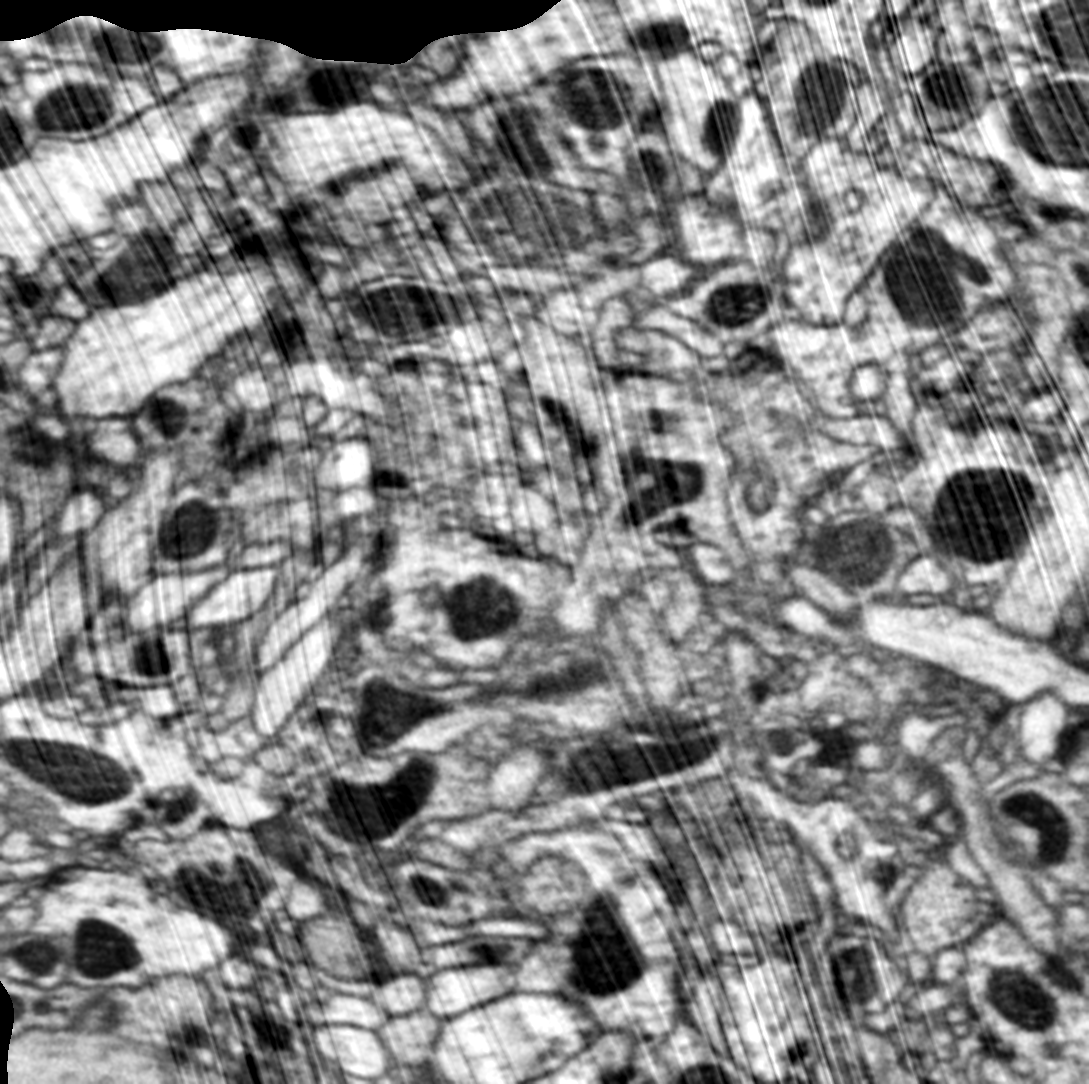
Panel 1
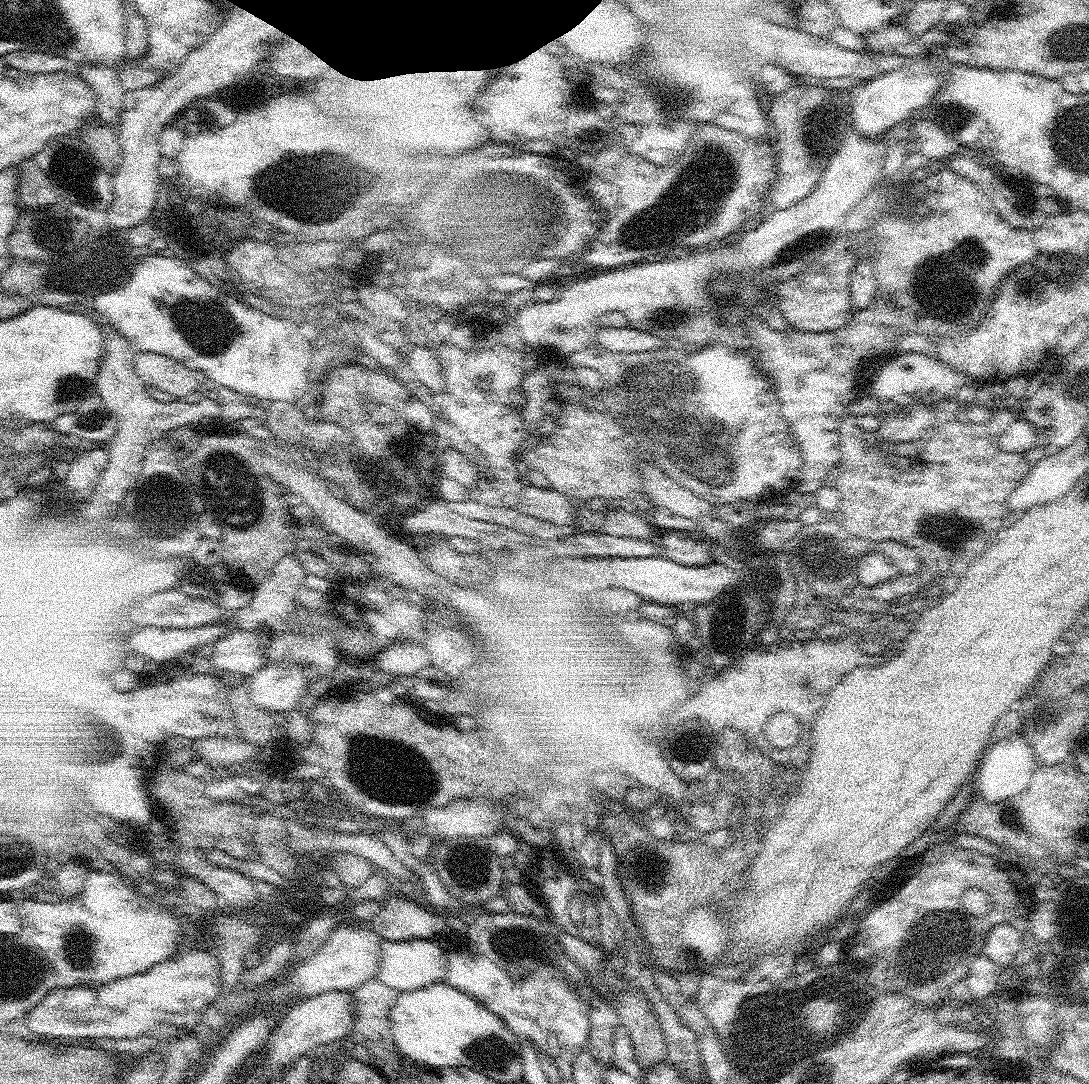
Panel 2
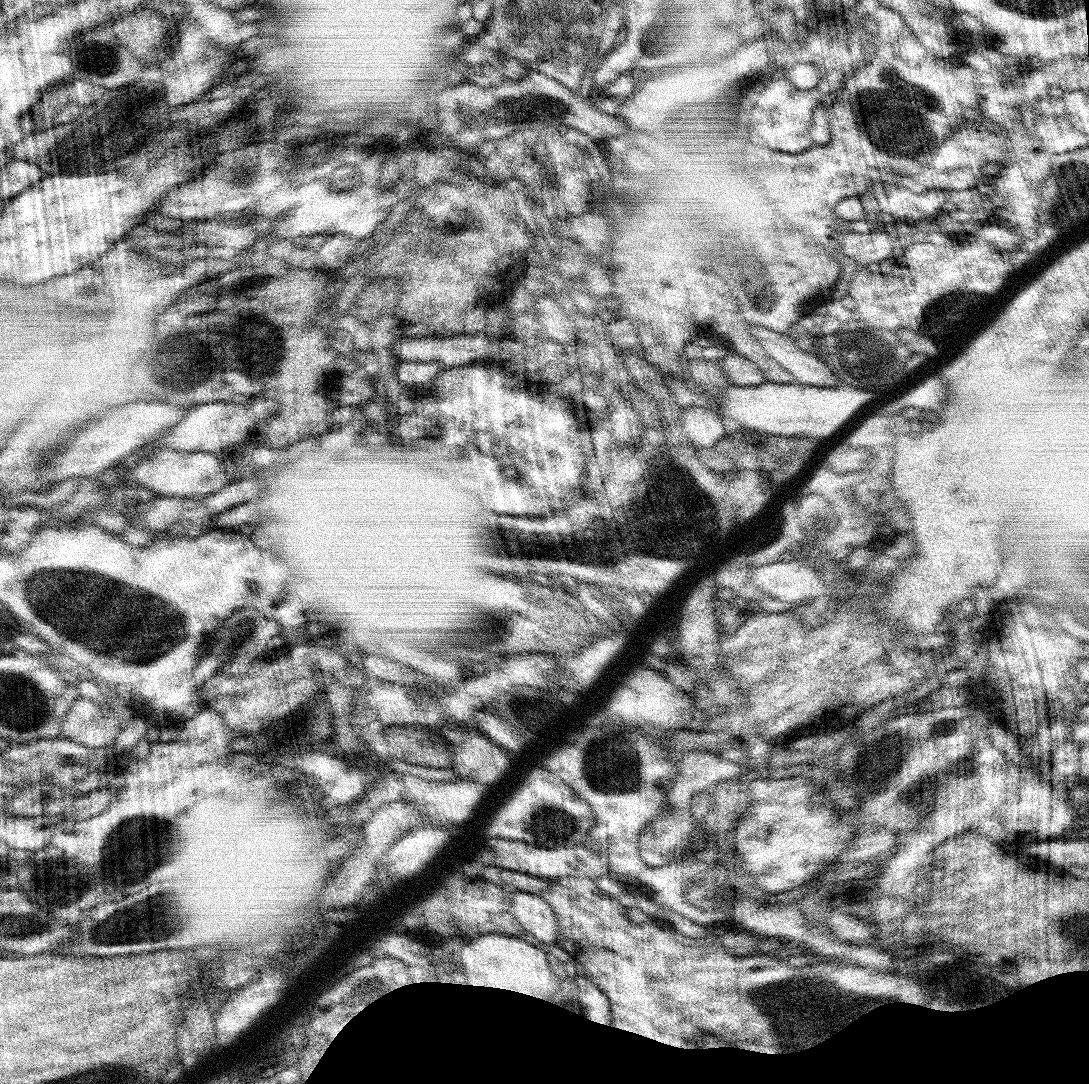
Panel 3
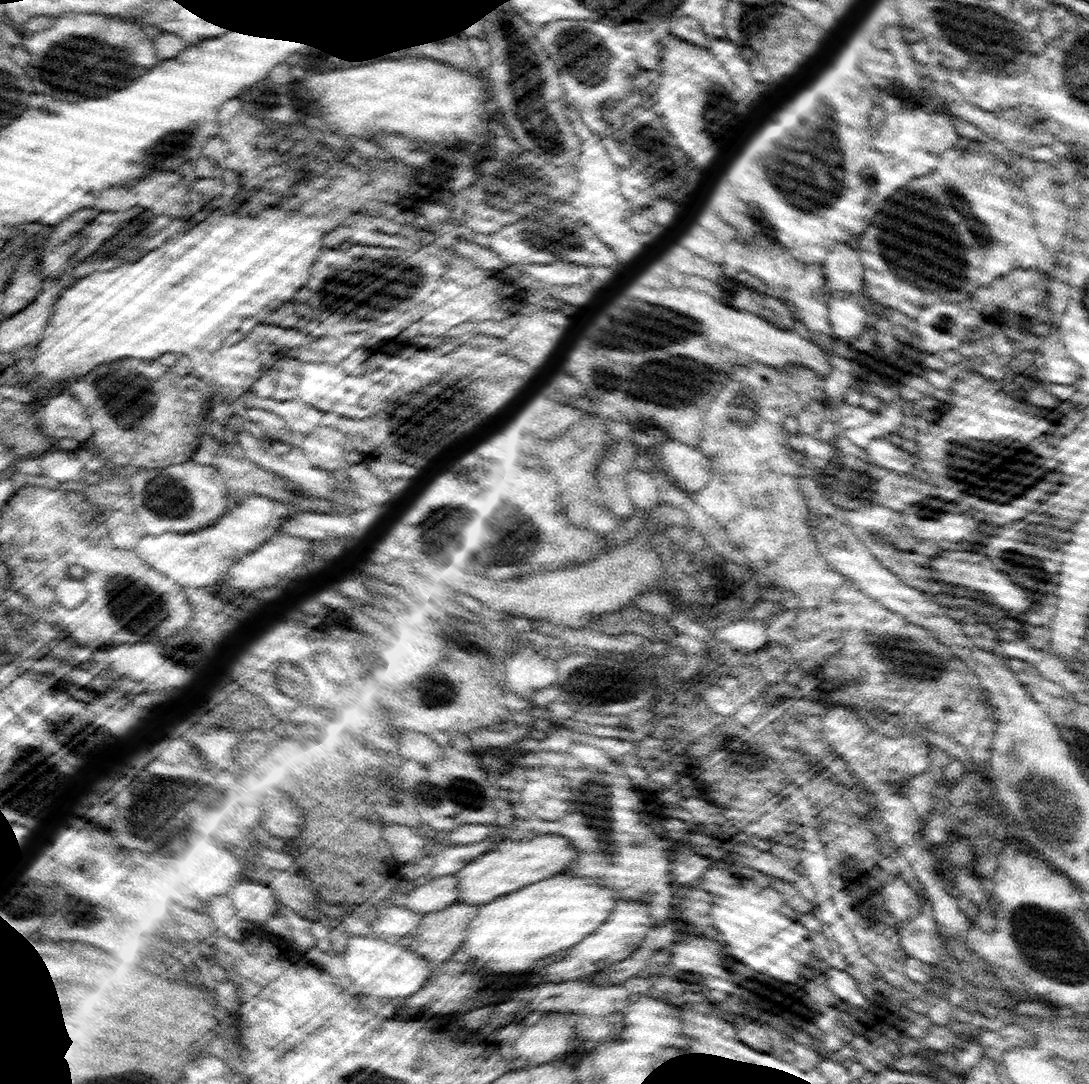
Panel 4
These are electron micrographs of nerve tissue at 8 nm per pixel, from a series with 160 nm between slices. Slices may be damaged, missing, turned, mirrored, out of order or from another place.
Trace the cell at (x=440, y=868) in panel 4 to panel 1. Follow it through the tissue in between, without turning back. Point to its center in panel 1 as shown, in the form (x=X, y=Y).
(x=512, y=952)

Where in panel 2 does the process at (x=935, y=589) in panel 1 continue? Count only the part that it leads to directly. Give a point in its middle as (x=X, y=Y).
(x=875, y=570)

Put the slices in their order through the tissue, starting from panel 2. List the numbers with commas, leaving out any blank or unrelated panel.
2, 3, 1, 4

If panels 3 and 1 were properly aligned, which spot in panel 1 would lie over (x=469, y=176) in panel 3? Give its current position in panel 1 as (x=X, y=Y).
(x=424, y=359)

